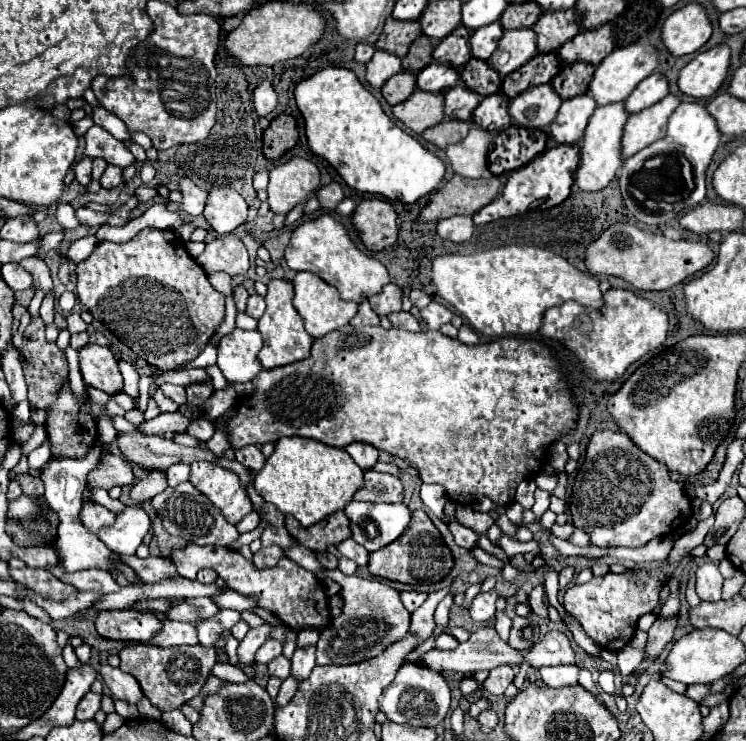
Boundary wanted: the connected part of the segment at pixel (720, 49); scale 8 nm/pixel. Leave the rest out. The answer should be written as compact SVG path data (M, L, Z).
M720 44L712 50L698 54L678 74L678 88L692 98L710 98L728 76L730 48Z

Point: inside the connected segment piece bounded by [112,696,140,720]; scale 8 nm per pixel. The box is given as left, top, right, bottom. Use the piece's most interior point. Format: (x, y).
(124, 709)

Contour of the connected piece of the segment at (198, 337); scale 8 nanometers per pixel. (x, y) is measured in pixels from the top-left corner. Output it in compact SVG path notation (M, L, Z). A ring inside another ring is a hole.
M144 228L126 244L100 242L94 252L76 266L80 304L132 352L156 370L176 370L194 360L224 320L224 294L214 290L208 276L190 258L184 242L172 230Z

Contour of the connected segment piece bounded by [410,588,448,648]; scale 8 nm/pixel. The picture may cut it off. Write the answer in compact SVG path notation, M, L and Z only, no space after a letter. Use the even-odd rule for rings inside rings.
M448 588L438 590L438 592L430 592L430 594L428 594L428 600L412 614L410 632L412 632L414 636L418 636L416 648L418 648L420 644L424 644L424 642L432 636L432 632L434 632L434 628L436 628L436 624L434 624L434 610L436 610L438 602L440 602L446 594L448 594Z

